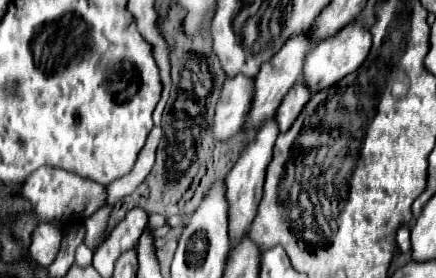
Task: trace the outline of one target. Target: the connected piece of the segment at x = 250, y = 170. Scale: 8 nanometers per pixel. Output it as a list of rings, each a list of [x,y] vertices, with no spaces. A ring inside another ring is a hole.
[[[269,119],[263,123],[261,131],[257,133],[255,141],[249,143],[243,151],[243,155],[239,157],[239,161],[235,163],[235,167],[231,169],[231,173],[227,175],[227,205],[229,205],[229,241],[231,241],[231,249],[247,235],[255,213],[257,213],[257,203],[261,201],[263,195],[263,179],[265,179],[265,169],[269,165],[271,159],[271,151],[273,151],[273,143],[277,139],[279,131],[277,131],[277,123],[275,119]]]

